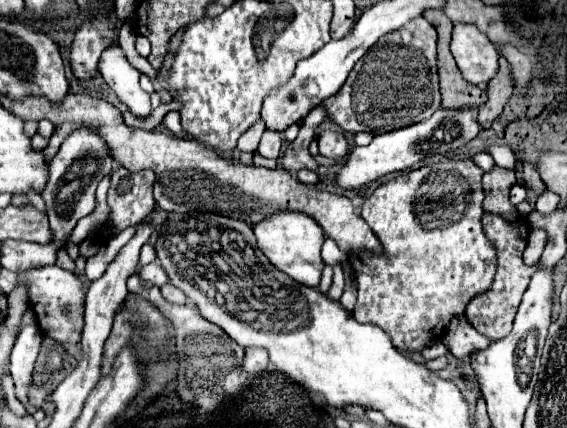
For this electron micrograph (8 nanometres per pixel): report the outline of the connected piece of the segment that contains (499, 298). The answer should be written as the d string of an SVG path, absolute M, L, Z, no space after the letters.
M484 214L482 216L482 224L486 230L486 236L496 244L498 250L498 272L496 272L496 280L490 288L490 292L476 296L468 306L466 306L466 320L486 338L500 340L504 338L510 330L512 330L512 322L514 322L514 314L518 312L518 306L522 302L522 294L526 292L532 274L538 270L538 264L534 266L526 266L522 262L522 252L526 248L528 242L528 234L530 234L530 224L528 224L528 216L518 214L512 222L504 220L498 214Z

